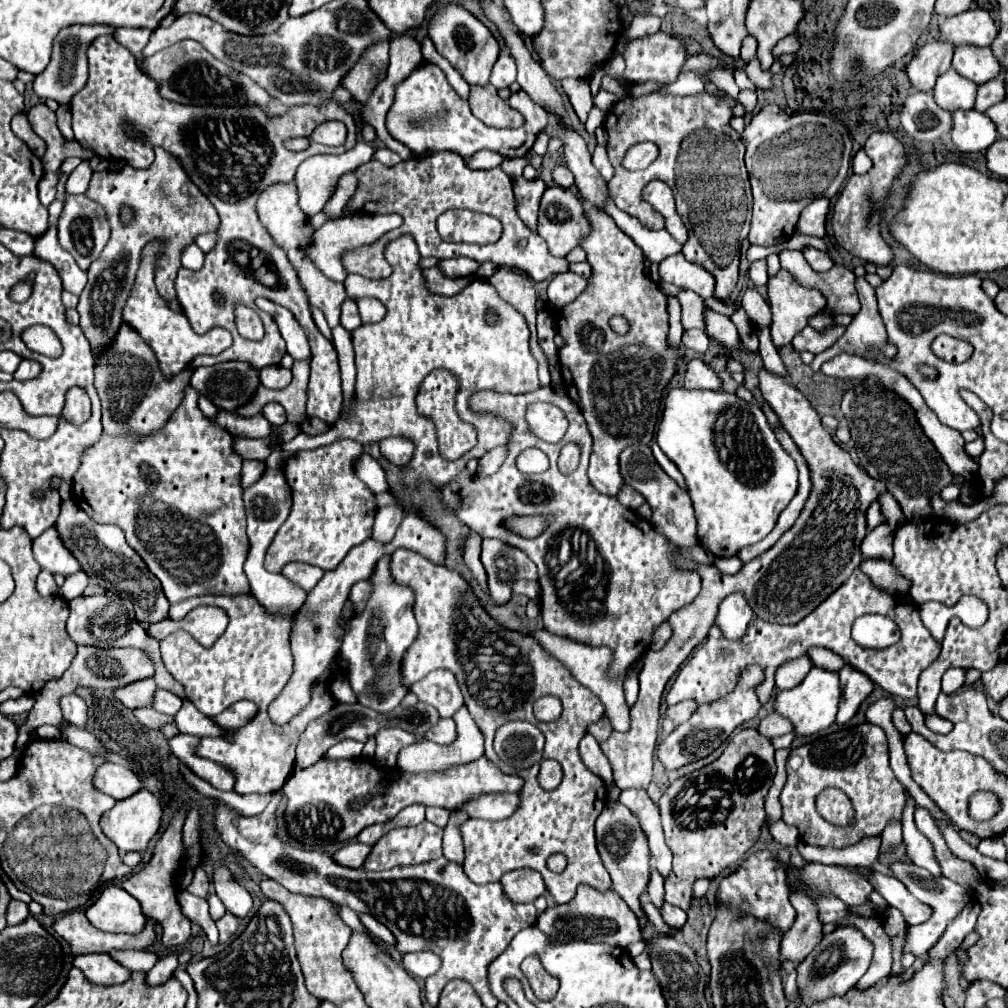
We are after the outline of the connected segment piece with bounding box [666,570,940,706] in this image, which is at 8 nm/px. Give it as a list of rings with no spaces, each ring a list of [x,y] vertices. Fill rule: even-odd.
[[[856,570],[852,576],[836,590],[832,592],[812,614],[808,614],[800,624],[792,624],[788,628],[780,624],[768,624],[760,618],[752,618],[752,622],[746,628],[746,634],[740,640],[726,640],[720,632],[720,628],[714,624],[706,636],[706,640],[698,646],[698,650],[688,658],[688,662],[678,670],[676,680],[666,696],[668,706],[674,706],[682,700],[694,698],[698,702],[714,702],[720,696],[726,696],[736,686],[738,674],[748,664],[760,664],[766,672],[764,684],[758,686],[758,700],[760,704],[766,704],[772,698],[774,690],[774,674],[776,670],[794,658],[804,656],[808,648],[822,646],[838,656],[842,656],[846,662],[850,662],[856,670],[870,676],[878,686],[882,686],[892,696],[916,696],[916,684],[918,676],[924,668],[928,668],[940,654],[940,644],[932,640],[932,634],[926,630],[926,626],[920,620],[918,604],[912,602],[908,596],[894,596],[884,588],[878,588],[872,584],[872,580],[862,572]],[[862,614],[884,614],[890,616],[902,632],[900,642],[894,646],[872,650],[858,646],[852,636],[850,628],[852,622]]]

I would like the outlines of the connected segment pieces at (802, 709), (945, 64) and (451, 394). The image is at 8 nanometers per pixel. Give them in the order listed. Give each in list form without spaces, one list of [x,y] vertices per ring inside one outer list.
[[[812,666],[810,672],[808,672],[808,676],[804,678],[804,682],[800,686],[796,686],[792,690],[778,692],[774,708],[776,708],[776,712],[780,712],[780,714],[784,714],[786,718],[792,720],[796,736],[810,736],[810,734],[814,734],[818,730],[828,728],[836,720],[838,702],[840,702],[838,672]]]
[[[934,40],[920,46],[910,60],[906,72],[916,90],[932,92],[938,76],[950,68],[954,46],[944,40]]]
[[[432,370],[420,384],[418,396],[416,396],[416,404],[418,404],[418,412],[422,416],[428,416],[434,420],[436,428],[438,428],[438,442],[440,442],[440,454],[444,458],[460,458],[462,454],[466,454],[468,450],[472,450],[472,446],[476,446],[476,428],[464,420],[460,420],[458,412],[456,412],[456,394],[460,390],[460,382],[456,380],[456,376],[452,376],[448,370]]]

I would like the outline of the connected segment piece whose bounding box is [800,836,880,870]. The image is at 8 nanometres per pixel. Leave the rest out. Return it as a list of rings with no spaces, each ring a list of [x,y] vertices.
[[[880,836],[864,838],[858,844],[848,846],[844,850],[816,848],[800,842],[800,854],[806,862],[840,864],[840,866],[854,866],[854,868],[866,868],[866,870],[874,870],[878,862],[878,848],[880,848]]]

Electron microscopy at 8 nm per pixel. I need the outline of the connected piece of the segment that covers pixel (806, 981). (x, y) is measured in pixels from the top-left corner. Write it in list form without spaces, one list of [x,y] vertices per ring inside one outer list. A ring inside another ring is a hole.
[[[842,926],[826,934],[798,966],[798,992],[806,1002],[824,1000],[830,996],[842,996],[852,988],[868,970],[874,954],[874,944],[864,938],[864,934],[854,926]]]

